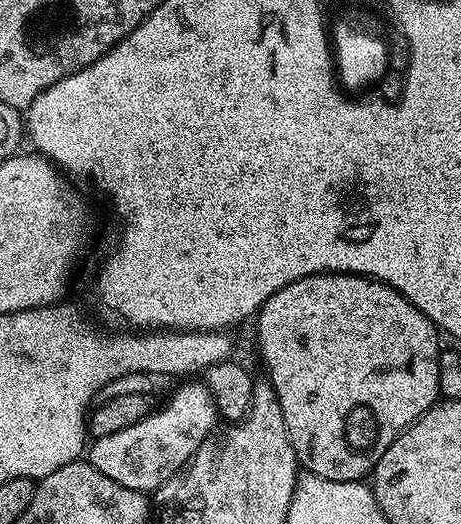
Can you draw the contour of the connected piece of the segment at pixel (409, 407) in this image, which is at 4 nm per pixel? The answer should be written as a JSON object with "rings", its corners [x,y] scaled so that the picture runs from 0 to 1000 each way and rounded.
{"rings":[[[681,521],[672,529],[642,532],[607,548],[607,555],[584,567],[560,592],[557,613],[560,674],[568,679],[570,700],[577,702],[575,718],[607,761],[607,784],[616,784],[616,815],[625,815],[625,838],[646,870],[649,889],[662,901],[683,903],[722,918],[785,918],[800,912],[811,901],[816,884],[824,884],[824,868],[833,868],[833,861],[842,861],[852,842],[952,763],[954,630],[900,582],[876,571],[876,563],[868,563],[852,548],[835,544],[829,536],[813,536],[807,529],[777,529],[768,521]]]}

